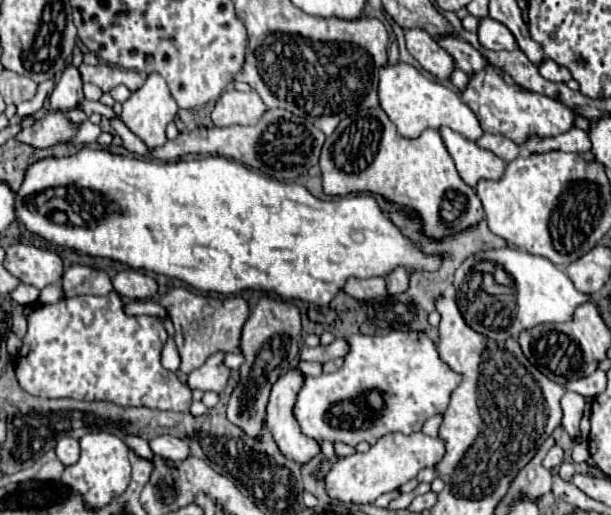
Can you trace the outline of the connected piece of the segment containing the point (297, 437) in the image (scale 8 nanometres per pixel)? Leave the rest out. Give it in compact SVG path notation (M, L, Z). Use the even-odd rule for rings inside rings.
M288 370L272 386L270 400L268 400L268 406L266 406L266 428L274 436L274 442L278 444L282 456L286 456L288 460L294 460L298 464L306 464L312 456L316 456L320 452L320 444L316 440L310 440L298 428L298 420L294 420L294 404L296 404L296 398L298 398L298 392L300 392L302 384L304 384L302 374L298 370ZM312 452L316 452L316 454L312 454Z

